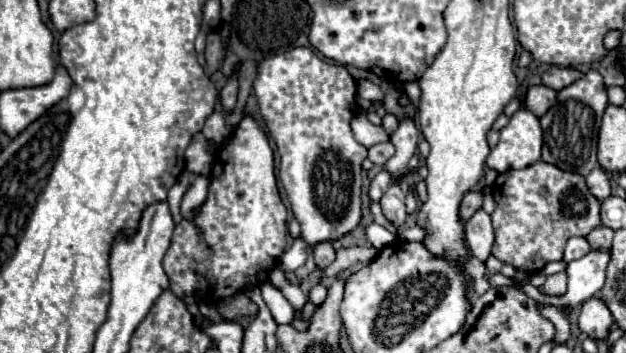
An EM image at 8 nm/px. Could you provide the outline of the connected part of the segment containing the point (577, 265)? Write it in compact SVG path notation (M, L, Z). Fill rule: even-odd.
M590 250L586 256L568 262L568 292L564 296L544 296L544 302L556 308L574 308L584 300L596 296L606 280L606 266L610 250Z

